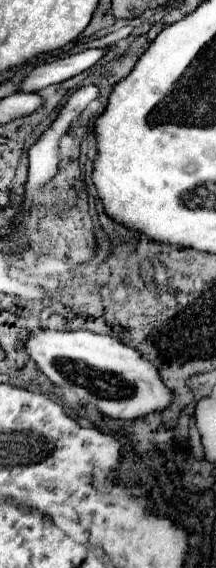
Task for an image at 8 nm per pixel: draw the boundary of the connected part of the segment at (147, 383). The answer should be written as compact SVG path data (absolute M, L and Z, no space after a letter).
M46 328L26 336L22 346L54 386L76 394L84 404L96 406L110 418L136 420L150 412L160 412L174 400L174 394L160 380L158 370L134 348L112 336L94 334L90 330L64 332Z

